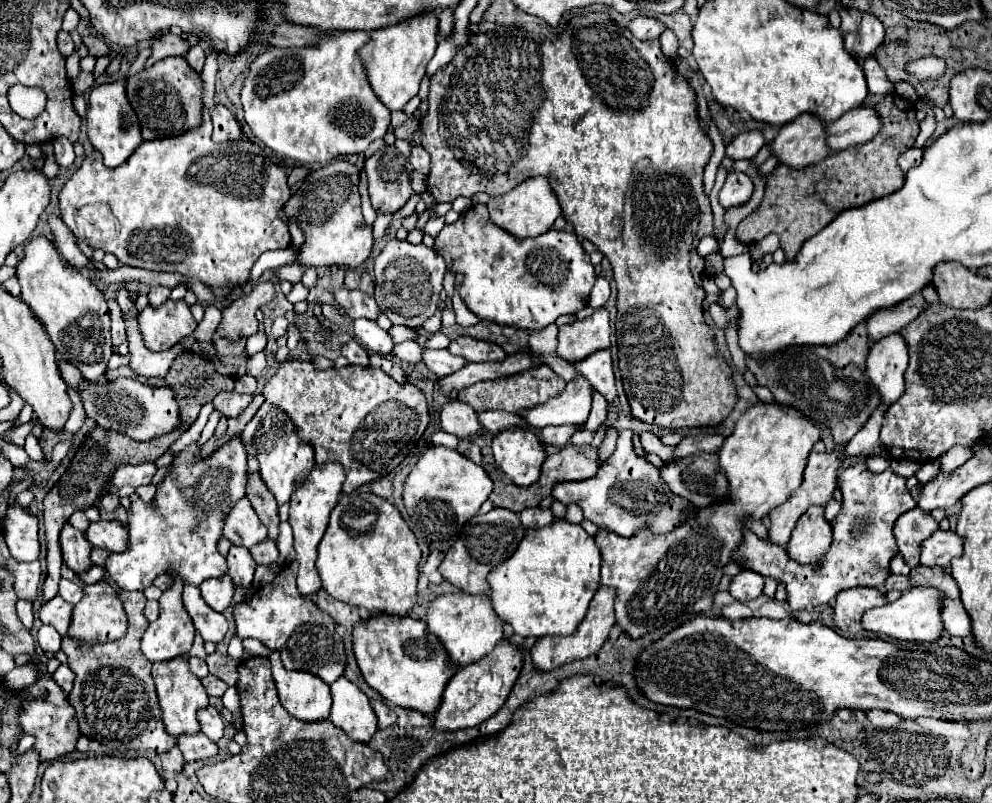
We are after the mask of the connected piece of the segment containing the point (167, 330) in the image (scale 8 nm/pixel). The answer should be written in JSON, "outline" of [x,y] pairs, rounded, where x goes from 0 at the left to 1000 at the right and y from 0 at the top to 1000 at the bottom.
{"outline":[[[169,372],[161,382],[147,382],[139,390],[141,415],[145,430],[151,437],[167,437],[183,420],[194,417],[198,410],[198,397],[192,390],[192,382],[185,372],[173,375]]]}

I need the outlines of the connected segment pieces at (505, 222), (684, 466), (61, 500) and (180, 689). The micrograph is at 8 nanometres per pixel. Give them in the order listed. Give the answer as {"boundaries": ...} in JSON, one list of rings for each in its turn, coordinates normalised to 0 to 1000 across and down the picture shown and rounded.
{"boundaries":[[[[536,220],[536,223],[526,225],[522,233],[518,233],[510,243],[496,245],[490,253],[490,258],[494,263],[496,278],[500,278],[508,288],[512,288],[512,290],[516,290],[516,293],[520,293],[524,298],[542,295],[542,293],[550,290],[556,283],[556,278],[560,275],[560,270],[567,265],[558,238],[556,238],[552,223],[548,223],[548,220]]],[[[704,564],[667,582],[667,597],[685,619],[704,631],[726,626],[734,616],[734,597],[724,579],[724,564]]],[[[95,532],[95,537],[85,547],[85,552],[79,557],[71,584],[63,592],[63,597],[50,609],[50,614],[44,621],[44,656],[46,656],[46,681],[48,681],[48,714],[46,714],[46,724],[44,724],[44,733],[42,733],[42,751],[54,746],[58,741],[58,724],[60,724],[60,706],[63,706],[63,686],[60,686],[60,661],[63,656],[69,651],[71,641],[75,639],[75,634],[89,634],[95,629],[95,621],[103,606],[105,599],[113,597],[113,589],[117,587],[117,582],[121,579],[143,579],[143,577],[155,577],[161,567],[165,567],[169,562],[169,557],[185,539],[183,537],[175,537],[171,542],[163,542],[157,544],[153,549],[147,552],[137,552],[125,542]]],[[[177,818],[171,823],[155,826],[153,843],[157,851],[159,868],[161,868],[161,883],[163,883],[167,910],[177,918],[183,913],[200,913],[202,903],[198,895],[198,885],[204,880],[210,880],[210,863],[208,863],[204,848],[192,838],[190,823],[185,818]]]]}

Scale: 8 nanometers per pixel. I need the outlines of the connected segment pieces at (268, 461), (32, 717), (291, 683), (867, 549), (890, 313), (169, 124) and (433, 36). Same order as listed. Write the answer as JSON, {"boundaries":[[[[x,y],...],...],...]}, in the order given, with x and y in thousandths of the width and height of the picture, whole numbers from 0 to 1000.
{"boundaries":[[[[266,499],[260,514],[252,522],[252,527],[244,537],[244,547],[250,557],[250,564],[258,567],[262,574],[262,592],[268,601],[268,606],[276,614],[280,629],[290,626],[292,616],[296,614],[296,594],[300,589],[308,589],[317,577],[317,562],[315,554],[308,549],[302,549],[298,529],[290,517],[282,509],[280,514],[270,514],[270,502]]],[[[40,841],[38,851],[20,861],[20,868],[24,878],[24,888],[20,890],[22,913],[30,913],[36,918],[34,933],[40,938],[40,948],[54,948],[77,933],[77,920],[81,910],[79,910],[75,880],[69,875],[65,861],[54,851],[54,846]]],[[[280,811],[272,813],[274,841],[286,883],[302,898],[331,895],[335,868],[325,846],[306,836],[288,836]]],[[[871,577],[859,579],[847,589],[847,611],[849,634],[839,646],[841,674],[837,679],[837,686],[829,691],[825,701],[806,704],[804,699],[794,694],[792,681],[774,676],[760,666],[756,659],[750,659],[750,676],[746,679],[746,686],[738,691],[738,699],[748,709],[764,711],[768,719],[778,719],[784,726],[790,726],[798,761],[810,758],[813,753],[831,753],[847,736],[857,731],[889,731],[897,716],[897,699],[905,689],[899,656],[909,639],[923,631],[923,624],[919,621],[911,594],[903,592],[899,584],[879,589]]],[[[923,365],[919,367],[919,372],[913,372],[911,377],[905,377],[903,382],[895,382],[895,387],[881,387],[879,397],[875,397],[873,402],[877,430],[887,425],[889,417],[895,417],[899,412],[907,412],[907,407],[913,407],[919,397],[927,392],[927,387],[933,380],[935,377],[931,375],[929,365]]],[[[167,71],[157,76],[153,83],[141,88],[135,96],[127,98],[127,118],[137,138],[141,158],[147,158],[149,166],[143,171],[161,173],[161,171],[177,171],[190,161],[202,156],[202,118],[204,103],[202,93],[188,78],[185,71]]],[[[431,14],[431,19],[419,19],[419,24],[379,36],[373,46],[373,54],[363,61],[373,106],[393,138],[405,138],[405,133],[421,118],[423,101],[429,93],[429,81],[438,71],[442,56],[442,21],[438,14]]]]}

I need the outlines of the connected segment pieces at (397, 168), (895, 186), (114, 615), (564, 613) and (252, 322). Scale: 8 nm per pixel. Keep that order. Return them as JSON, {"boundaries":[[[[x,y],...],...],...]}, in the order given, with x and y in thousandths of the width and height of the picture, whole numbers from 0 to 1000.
{"boundaries":[[[[387,181],[369,198],[371,238],[381,265],[399,265],[415,245],[413,218],[407,210],[407,193],[397,181]]],[[[893,118],[887,128],[883,128],[881,136],[889,148],[889,158],[879,176],[837,191],[831,200],[806,213],[784,205],[772,220],[772,235],[766,258],[746,275],[746,290],[742,288],[744,298],[754,305],[770,298],[776,290],[782,290],[792,315],[792,325],[798,325],[804,318],[808,303],[829,288],[851,260],[867,258],[875,250],[905,238],[911,228],[911,215],[905,208],[905,196],[921,181],[927,158],[921,146],[919,128],[907,123],[905,118]]],[[[105,721],[95,729],[87,729],[85,743],[75,753],[75,766],[73,766],[73,778],[69,783],[69,793],[95,798],[95,801],[117,798],[125,791],[123,788],[125,783],[127,783],[127,763],[125,763],[125,756],[117,733],[113,733],[111,726],[107,726]]],[[[560,646],[558,651],[532,659],[528,671],[524,674],[520,689],[502,704],[494,716],[494,746],[498,761],[518,783],[524,793],[548,793],[548,791],[577,791],[583,776],[589,771],[593,761],[593,751],[605,731],[605,684],[585,654],[579,654],[571,646]]],[[[268,350],[256,357],[250,370],[242,370],[224,385],[224,400],[220,405],[220,417],[230,425],[240,425],[244,420],[252,420],[260,412],[260,400],[256,390],[262,380],[272,377],[276,372],[276,352]]]]}

